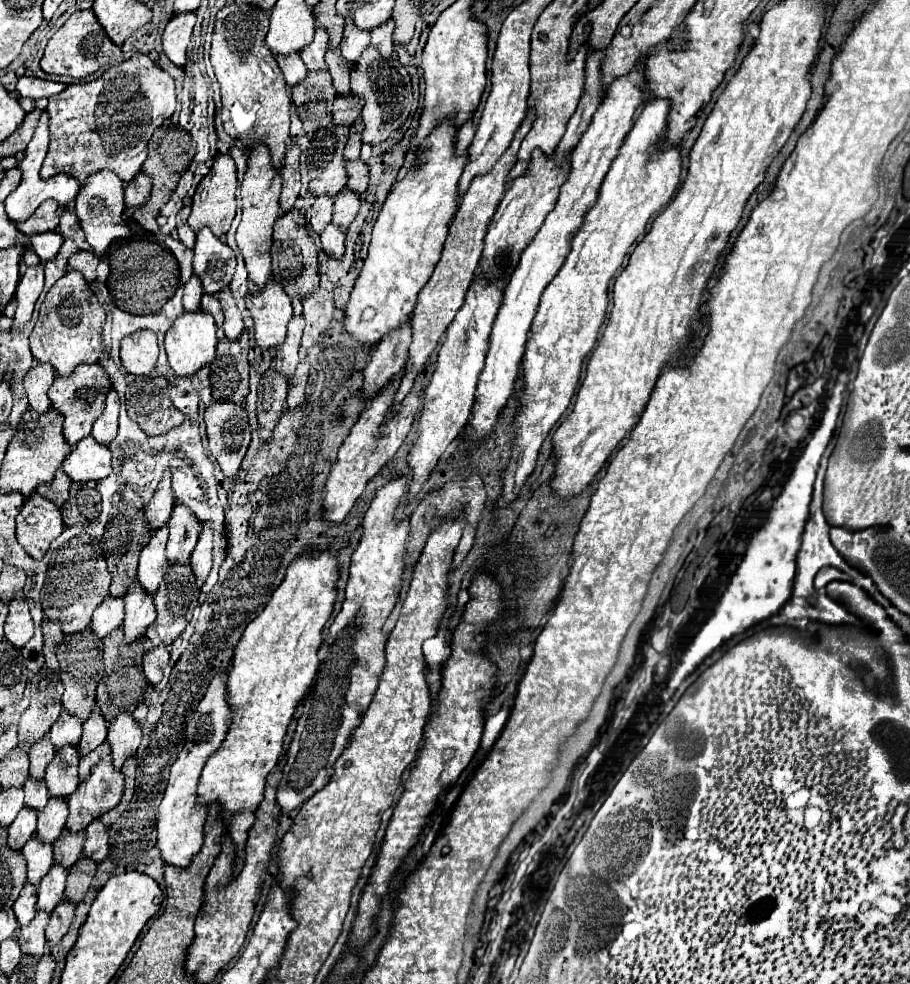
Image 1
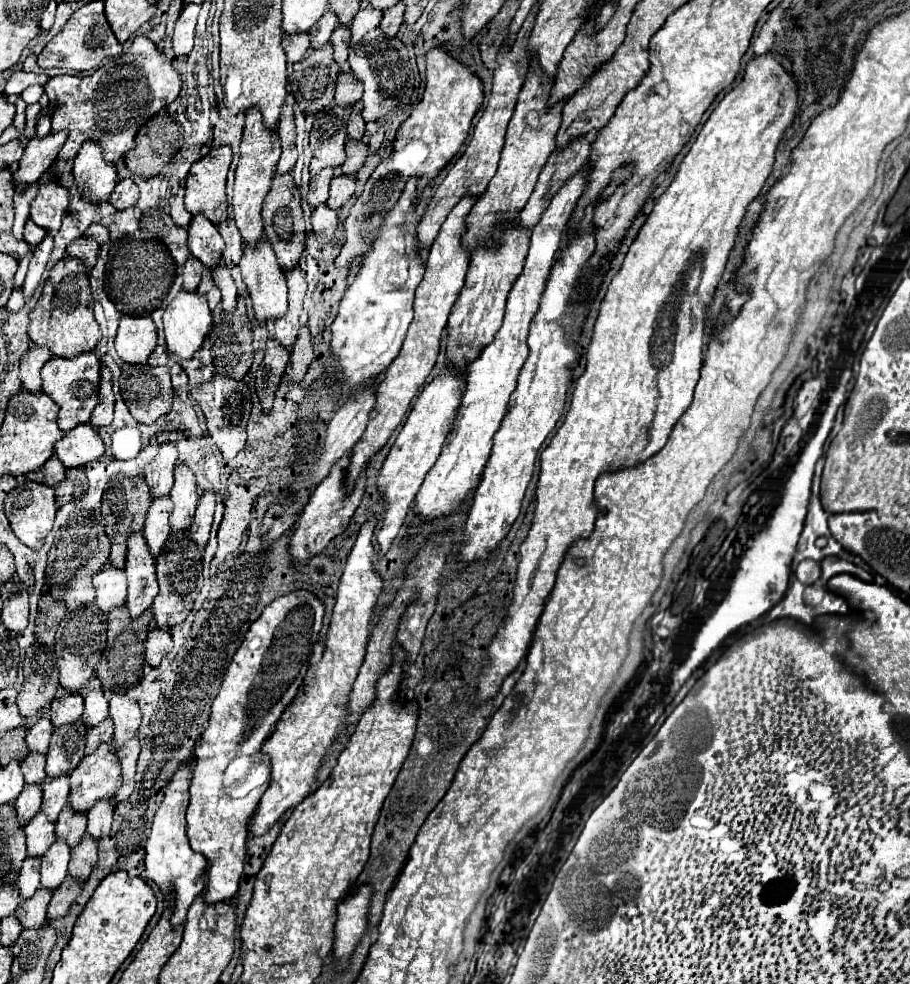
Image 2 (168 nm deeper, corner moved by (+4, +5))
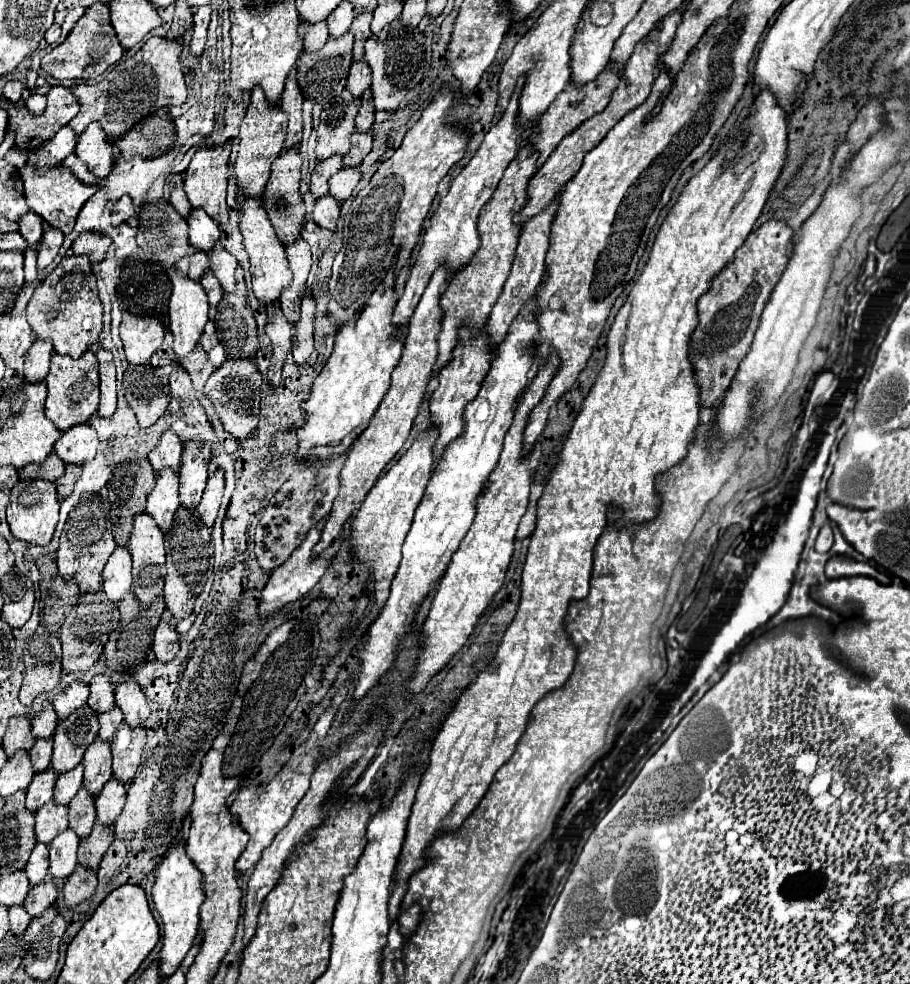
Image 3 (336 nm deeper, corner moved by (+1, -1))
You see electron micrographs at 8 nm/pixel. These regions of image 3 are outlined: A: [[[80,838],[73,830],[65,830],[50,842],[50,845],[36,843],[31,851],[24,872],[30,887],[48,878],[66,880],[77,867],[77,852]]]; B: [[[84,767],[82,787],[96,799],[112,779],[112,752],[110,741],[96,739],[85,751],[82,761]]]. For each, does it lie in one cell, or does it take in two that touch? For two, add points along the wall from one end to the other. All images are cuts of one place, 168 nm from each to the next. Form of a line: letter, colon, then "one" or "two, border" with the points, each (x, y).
A: two, border (48, 845), (47, 859), (49, 863), (47, 874), (49, 877)
B: one

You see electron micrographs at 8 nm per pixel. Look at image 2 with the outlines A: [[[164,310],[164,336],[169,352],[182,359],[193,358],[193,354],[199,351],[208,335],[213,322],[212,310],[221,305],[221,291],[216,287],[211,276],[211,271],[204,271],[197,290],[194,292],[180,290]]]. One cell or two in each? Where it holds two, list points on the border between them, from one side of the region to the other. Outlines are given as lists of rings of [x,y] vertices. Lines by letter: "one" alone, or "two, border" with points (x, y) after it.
A: two, border (194, 291), (197, 291), (206, 299), (211, 310)

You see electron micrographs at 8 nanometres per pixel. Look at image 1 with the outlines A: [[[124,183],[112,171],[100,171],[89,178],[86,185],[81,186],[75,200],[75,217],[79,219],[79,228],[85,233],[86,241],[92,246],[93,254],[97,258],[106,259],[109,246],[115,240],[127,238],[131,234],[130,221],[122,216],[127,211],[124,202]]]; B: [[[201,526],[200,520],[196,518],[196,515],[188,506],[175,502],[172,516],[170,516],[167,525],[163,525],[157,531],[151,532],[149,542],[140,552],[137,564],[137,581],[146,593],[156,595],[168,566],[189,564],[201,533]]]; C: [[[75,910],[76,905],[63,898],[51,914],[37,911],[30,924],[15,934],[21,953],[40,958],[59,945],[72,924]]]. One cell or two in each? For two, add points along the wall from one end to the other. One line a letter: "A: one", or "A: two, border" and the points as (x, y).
A: one
B: two, border (167, 525), (168, 535), (164, 554), (170, 564)
C: two, border (50, 914), (44, 930), (44, 937), (48, 948)

